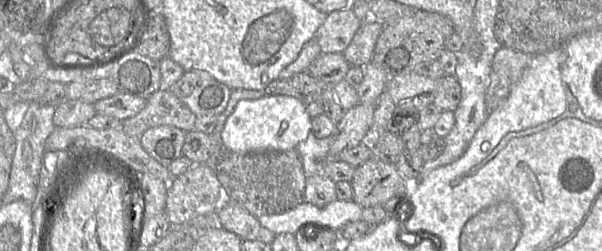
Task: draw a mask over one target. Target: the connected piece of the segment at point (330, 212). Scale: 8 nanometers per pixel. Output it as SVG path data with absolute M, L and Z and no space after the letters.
M338 200L318 207L303 202L296 208L282 214L263 215L258 217L261 226L267 228L275 235L281 233L295 234L311 226L315 228L328 228L338 231L349 222L362 219L363 208L352 200Z

